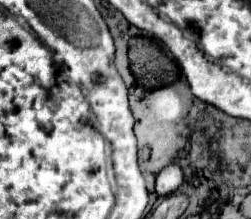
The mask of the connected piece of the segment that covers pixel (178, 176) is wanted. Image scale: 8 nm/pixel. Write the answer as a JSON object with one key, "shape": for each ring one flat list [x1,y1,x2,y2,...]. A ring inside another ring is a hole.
{"shape":[[166,165,156,177,156,193,166,195,176,191,184,181,184,173,180,165]]}

